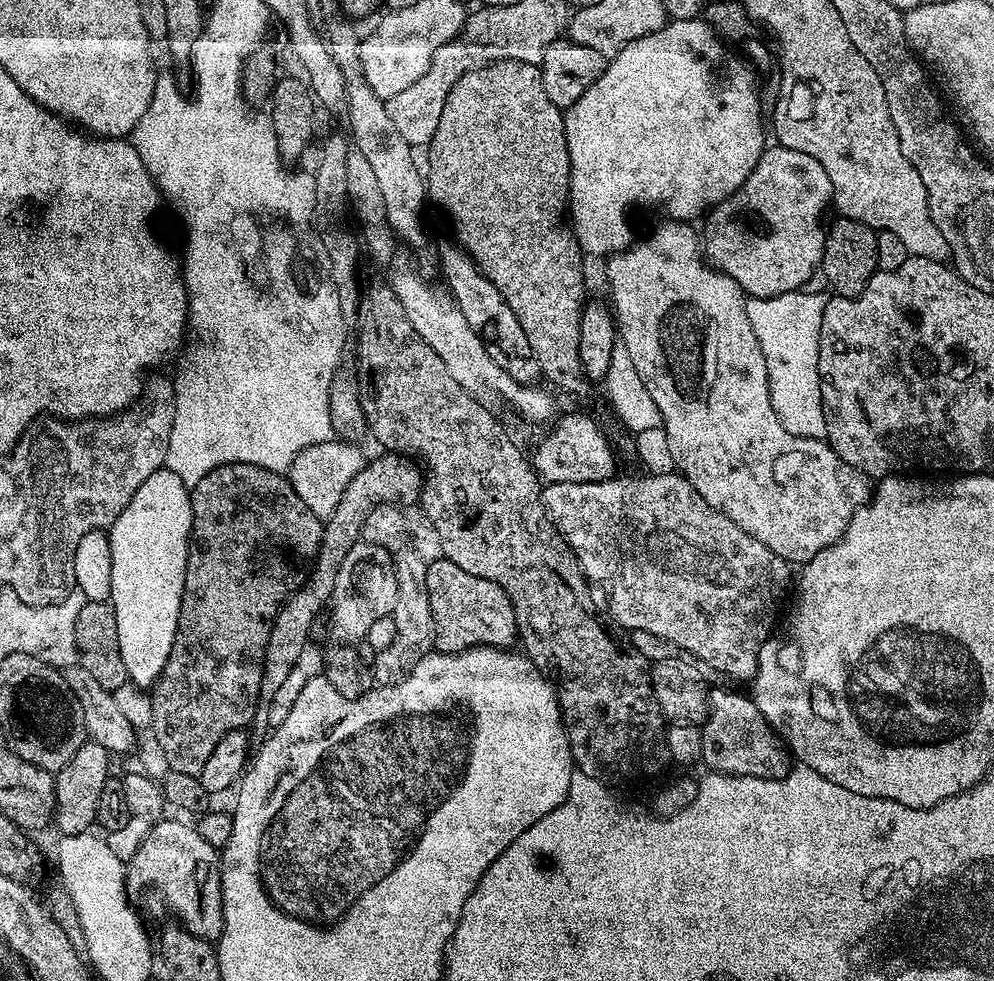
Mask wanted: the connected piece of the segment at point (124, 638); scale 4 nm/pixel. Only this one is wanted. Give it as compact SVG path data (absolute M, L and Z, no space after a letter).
M167 466L158 469L150 474L150 478L146 478L146 482L142 482L142 486L138 486L138 490L134 490L134 498L130 498L126 510L118 514L106 535L110 550L110 603L118 622L118 650L122 650L122 662L126 664L129 681L148 690L155 685L166 666L166 658L170 654L178 626L186 578L188 540L192 536L190 489Z

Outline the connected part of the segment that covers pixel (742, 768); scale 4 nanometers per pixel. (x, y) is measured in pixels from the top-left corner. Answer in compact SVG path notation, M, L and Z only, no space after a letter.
M716 686L708 694L708 716L700 733L702 734L703 767L708 772L721 772L727 776L749 776L780 780L790 771L790 753L783 740L768 727L766 718L758 710L751 695L731 692L728 688Z

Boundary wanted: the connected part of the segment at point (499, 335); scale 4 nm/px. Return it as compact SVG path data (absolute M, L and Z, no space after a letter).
M455 242L441 246L440 268L444 271L443 283L450 289L450 295L462 310L462 315L473 322L484 320L482 339L490 358L494 358L494 362L498 362L498 366L514 378L514 382L535 385L541 379L538 358L534 358L534 350L530 350L530 338L526 338L522 322L518 322L514 310L510 310L506 298L502 298L494 282L484 276L471 256Z

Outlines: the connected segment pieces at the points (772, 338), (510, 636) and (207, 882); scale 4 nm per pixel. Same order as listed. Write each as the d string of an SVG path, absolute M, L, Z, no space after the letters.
M808 291L787 292L774 298L753 296L745 299L744 309L750 326L754 326L754 338L762 346L762 358L766 358L770 402L778 422L795 436L824 440L826 414L822 410L822 381L818 374L818 338L829 297Z
M443 558L428 564L426 587L429 590L430 614L436 627L434 648L438 652L464 652L467 648L511 649L517 643L516 615L510 598L494 582L466 574Z
M157 819L153 823L157 824L143 833L144 841L137 846L132 861L127 861L128 895L140 910L150 907L152 896L157 896L189 934L209 942L219 941L224 935L220 852L191 823L164 819Z

